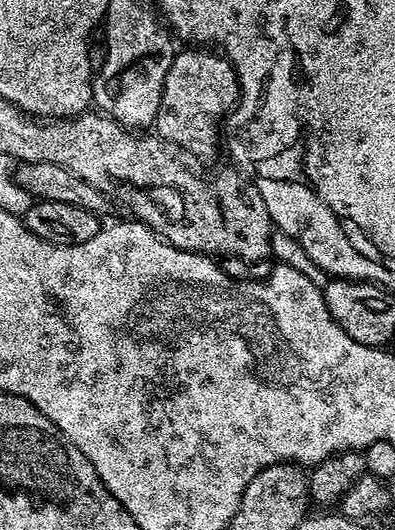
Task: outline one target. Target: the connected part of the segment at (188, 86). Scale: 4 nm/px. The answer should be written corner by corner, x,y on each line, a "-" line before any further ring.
186,49
190,51
179,50
174,56
172,65
168,69
168,73
164,77
164,89
162,90
162,96
160,97
160,109
158,110
158,115
154,118
152,124
153,130
156,132
159,139
164,139
168,143
173,143
175,147
181,149
183,152
189,153
191,151
194,155
210,155
213,153
217,147
220,147
220,139
218,143
218,126
223,126
224,117
229,116
230,112
234,110
237,102
238,96
240,94
238,90
238,75
234,71
234,66
232,66
226,56
219,53
214,49

